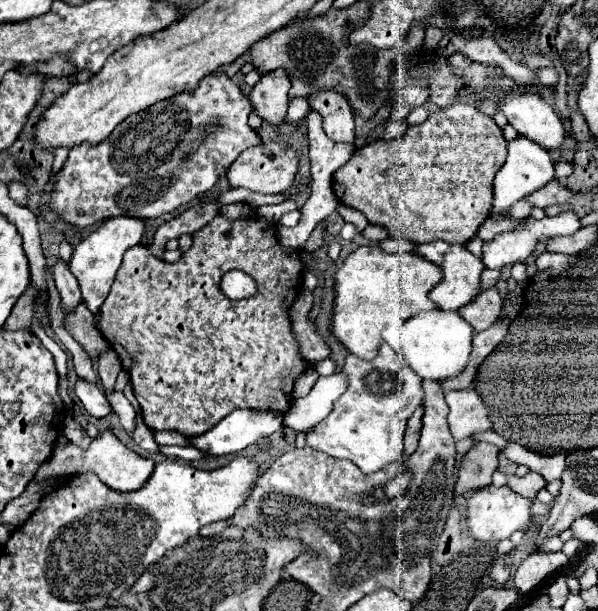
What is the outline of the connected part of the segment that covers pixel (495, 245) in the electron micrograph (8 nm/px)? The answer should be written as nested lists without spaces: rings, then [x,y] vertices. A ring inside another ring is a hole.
[[[562,212],[562,214],[554,216],[554,218],[546,216],[542,220],[524,218],[520,222],[522,222],[520,230],[516,230],[516,232],[502,232],[494,240],[484,242],[484,246],[482,246],[482,262],[484,262],[486,268],[504,268],[504,266],[514,264],[514,262],[524,262],[534,252],[534,246],[540,242],[540,238],[568,236],[568,234],[574,234],[576,230],[580,230],[580,220],[572,212]]]

